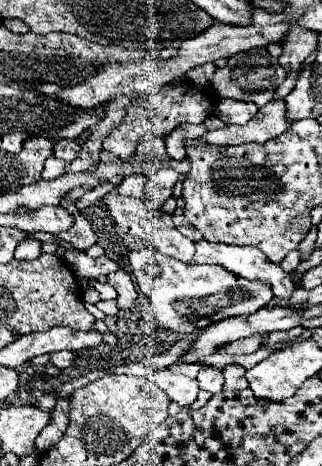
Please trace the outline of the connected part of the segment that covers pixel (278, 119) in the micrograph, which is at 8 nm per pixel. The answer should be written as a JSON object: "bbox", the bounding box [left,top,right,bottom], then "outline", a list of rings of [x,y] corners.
{"bbox":[203,100,293,144],"outline":[[[271,100],[259,108],[257,116],[247,122],[247,126],[225,126],[221,130],[207,132],[203,136],[209,144],[245,144],[245,142],[267,142],[291,126],[293,120],[287,120],[287,112],[283,112],[283,100]]]}

